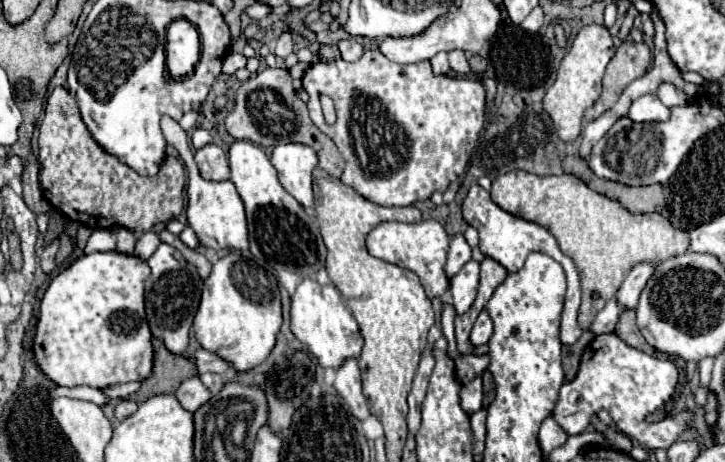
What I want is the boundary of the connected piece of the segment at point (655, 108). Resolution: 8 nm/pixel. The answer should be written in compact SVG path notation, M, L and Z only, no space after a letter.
M649 93L649 95L641 95L639 99L633 101L633 105L629 109L629 119L631 121L641 121L641 123L667 121L669 119L669 109L659 101L657 95Z

